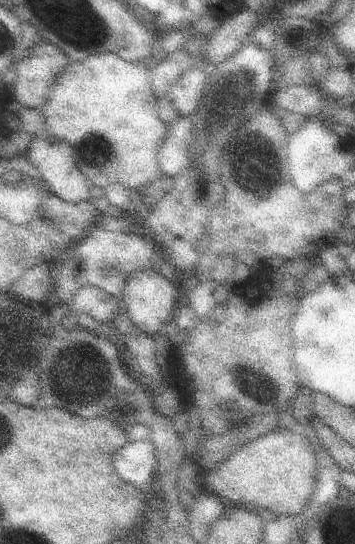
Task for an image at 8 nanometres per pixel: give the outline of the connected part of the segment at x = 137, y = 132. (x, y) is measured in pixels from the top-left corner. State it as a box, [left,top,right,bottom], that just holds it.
[41,52,169,196]

